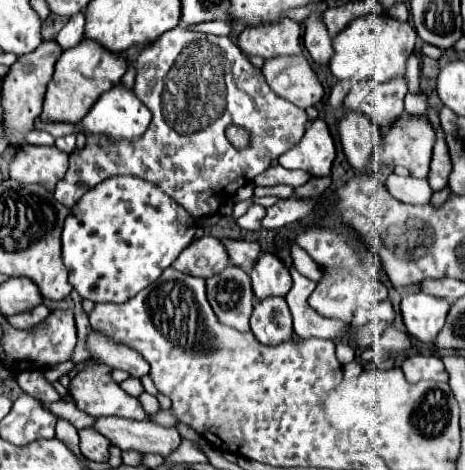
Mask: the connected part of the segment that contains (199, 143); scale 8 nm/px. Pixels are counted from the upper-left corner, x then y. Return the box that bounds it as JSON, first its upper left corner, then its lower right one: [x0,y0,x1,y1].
[54,27,306,217]

